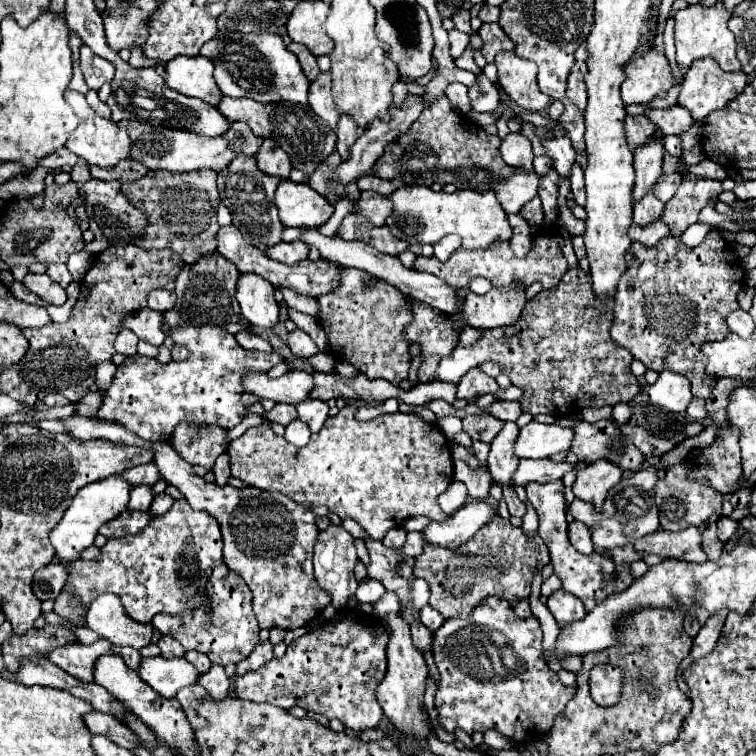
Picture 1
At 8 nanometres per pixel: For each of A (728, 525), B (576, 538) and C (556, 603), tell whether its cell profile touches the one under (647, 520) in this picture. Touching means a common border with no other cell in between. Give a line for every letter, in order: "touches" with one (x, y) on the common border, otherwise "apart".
A: apart
B: touches (588, 529)
C: apart

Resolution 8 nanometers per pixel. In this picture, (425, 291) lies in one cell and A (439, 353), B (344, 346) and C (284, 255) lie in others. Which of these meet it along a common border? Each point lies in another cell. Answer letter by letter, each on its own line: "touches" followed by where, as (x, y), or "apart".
A: touches (431, 306)
B: touches (393, 286)
C: touches (306, 244)

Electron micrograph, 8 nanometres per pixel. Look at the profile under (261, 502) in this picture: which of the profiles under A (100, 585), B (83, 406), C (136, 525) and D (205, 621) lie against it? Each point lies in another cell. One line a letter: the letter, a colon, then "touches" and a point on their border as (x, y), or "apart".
A: touches (213, 518)
B: touches (83, 415)
C: apart
D: touches (248, 589)

